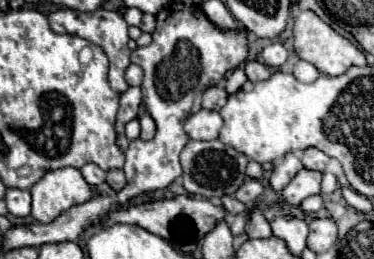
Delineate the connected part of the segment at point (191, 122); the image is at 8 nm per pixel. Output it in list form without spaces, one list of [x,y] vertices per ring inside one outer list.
[[[198,110],[196,114],[188,116],[184,122],[184,130],[192,140],[214,140],[222,128],[224,120],[214,110]]]

